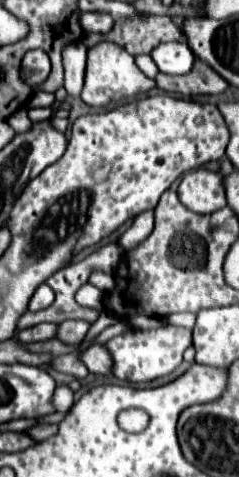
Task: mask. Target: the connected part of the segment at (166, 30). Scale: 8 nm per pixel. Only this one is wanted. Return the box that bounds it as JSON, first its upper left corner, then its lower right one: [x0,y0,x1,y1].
[83,16,183,56]

